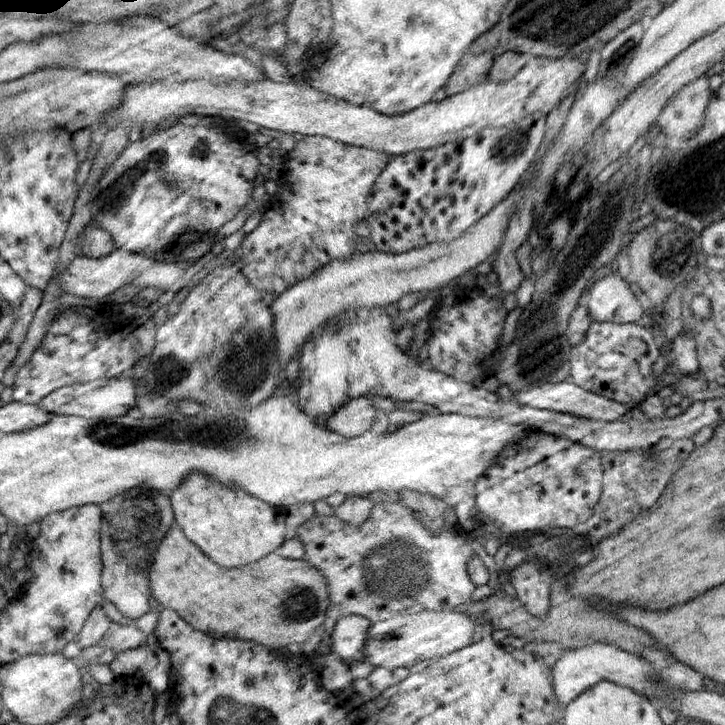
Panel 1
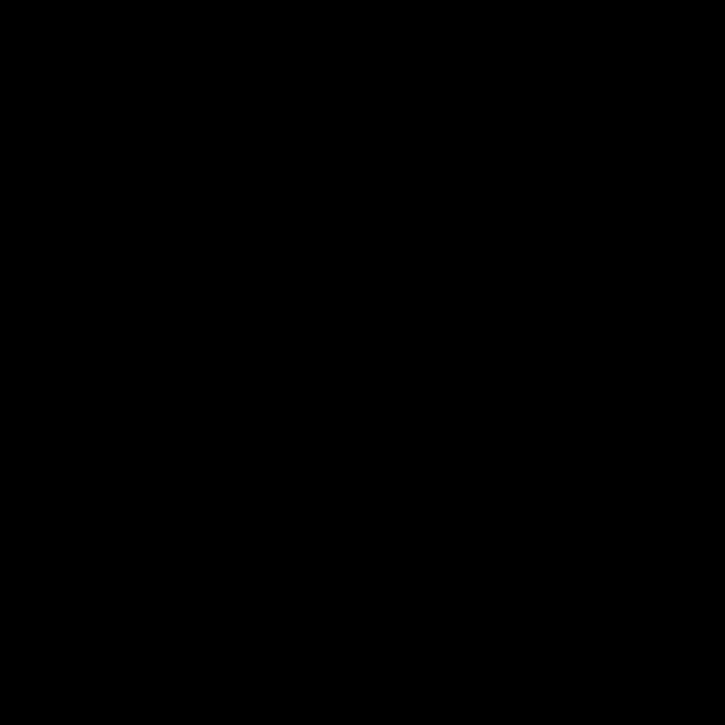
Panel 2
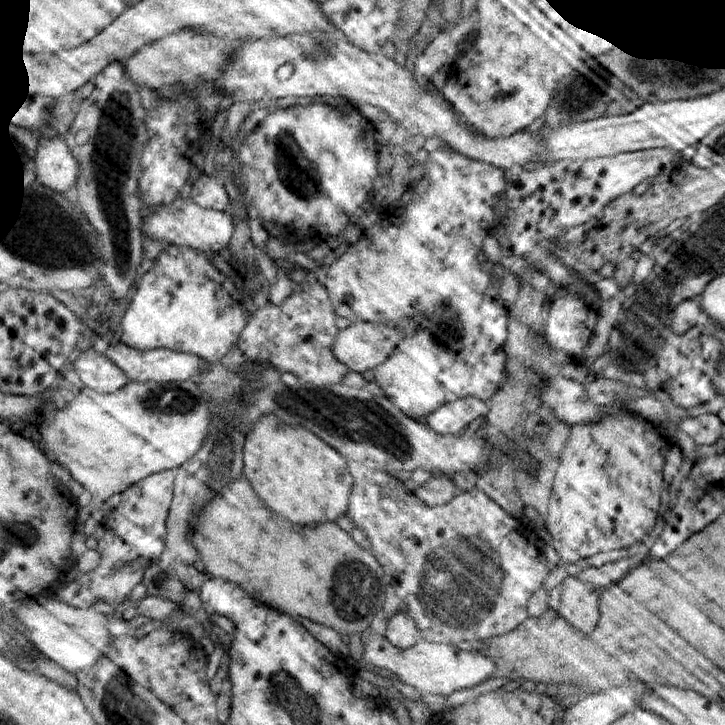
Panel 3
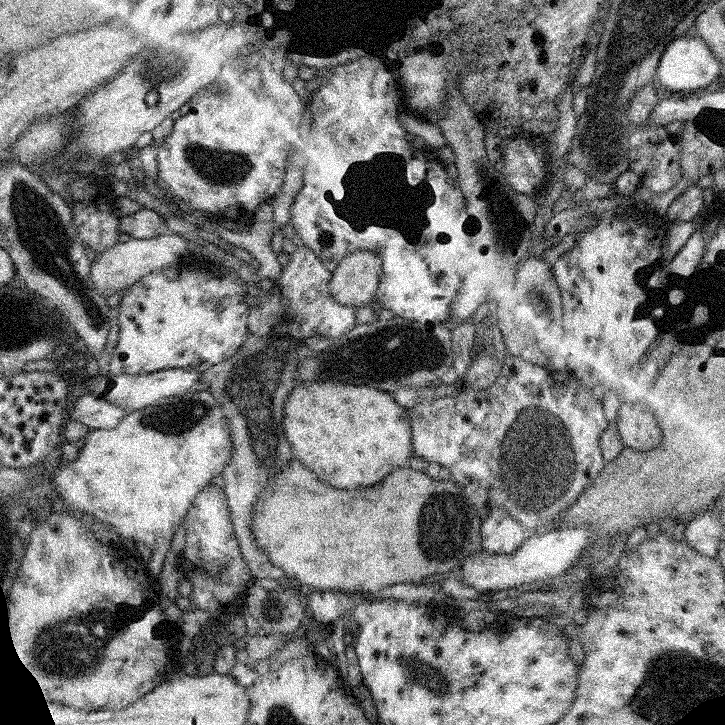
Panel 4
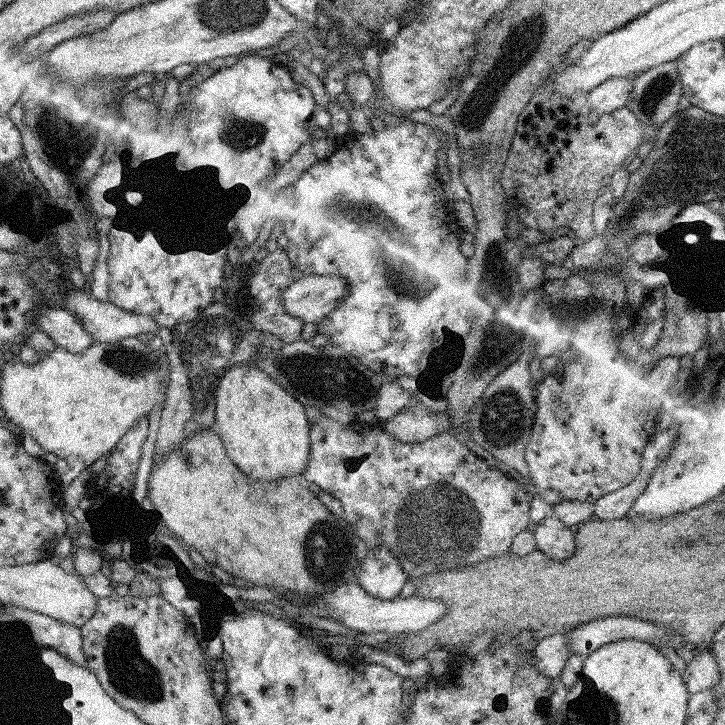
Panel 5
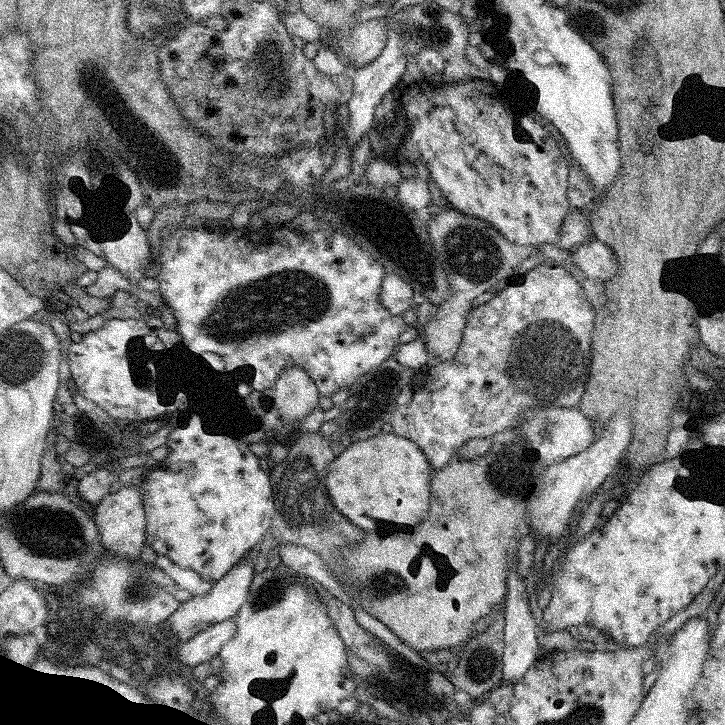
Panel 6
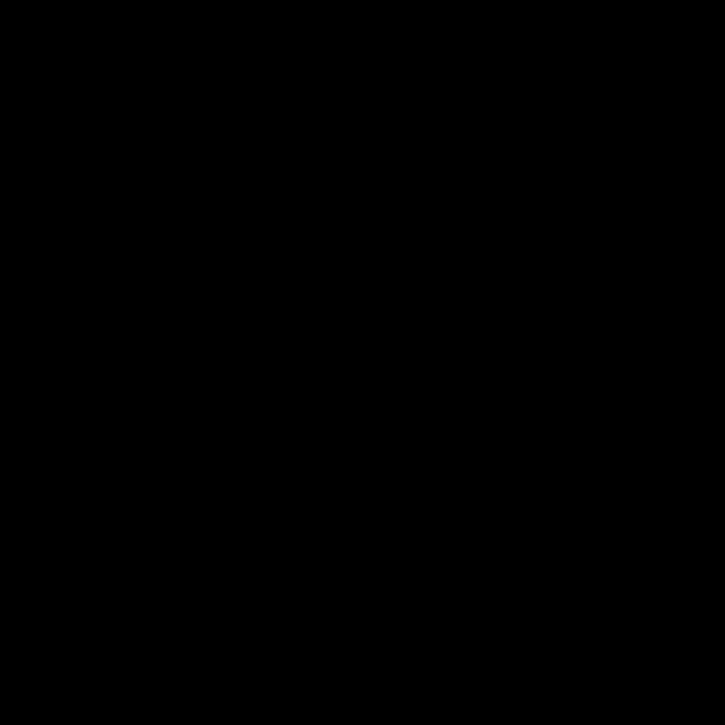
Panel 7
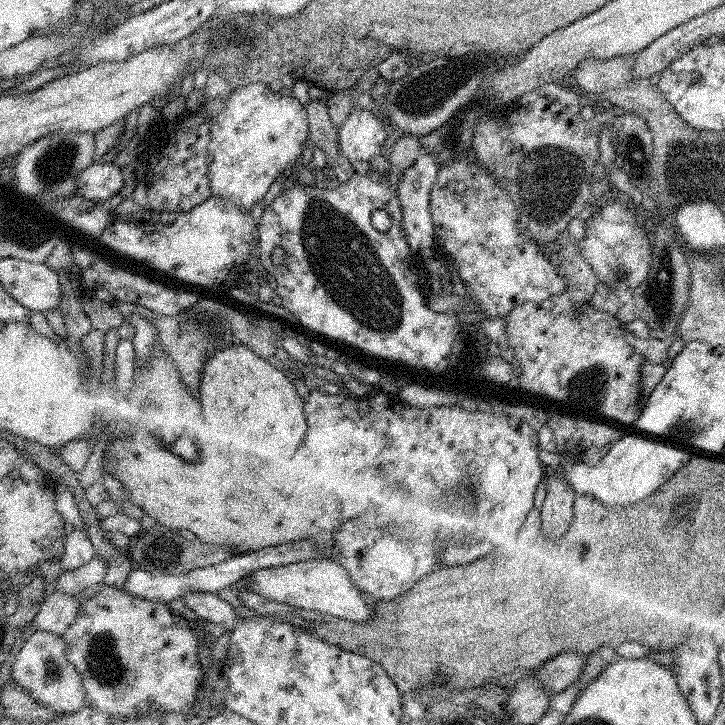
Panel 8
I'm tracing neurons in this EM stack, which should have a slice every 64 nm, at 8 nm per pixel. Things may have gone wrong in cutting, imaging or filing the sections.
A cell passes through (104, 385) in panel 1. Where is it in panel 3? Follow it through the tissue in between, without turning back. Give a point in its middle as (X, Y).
(162, 365)

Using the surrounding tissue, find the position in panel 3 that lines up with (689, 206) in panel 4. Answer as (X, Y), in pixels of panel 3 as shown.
(704, 430)

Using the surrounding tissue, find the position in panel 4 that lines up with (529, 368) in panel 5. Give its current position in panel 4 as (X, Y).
(541, 254)

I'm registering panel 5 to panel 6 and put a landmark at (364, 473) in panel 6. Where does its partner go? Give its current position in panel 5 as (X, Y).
(259, 399)

